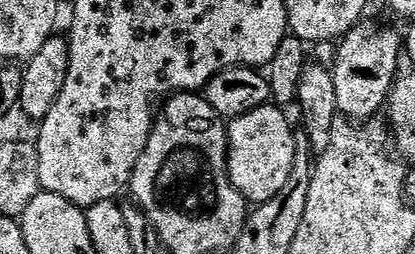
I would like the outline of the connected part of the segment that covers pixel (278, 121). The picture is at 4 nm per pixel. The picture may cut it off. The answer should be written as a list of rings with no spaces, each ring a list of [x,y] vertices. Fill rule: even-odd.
[[[270,103],[228,122],[229,178],[247,199],[252,198],[253,189],[277,191],[290,178],[295,158],[295,129],[289,126],[285,113],[284,108]]]

